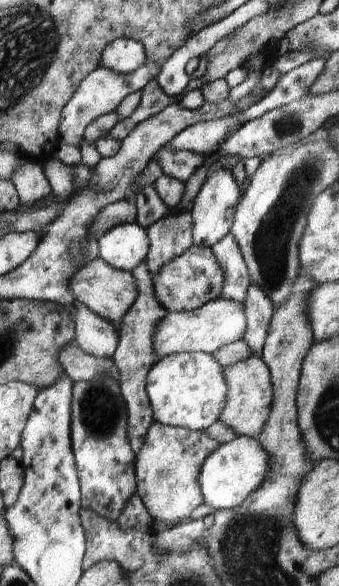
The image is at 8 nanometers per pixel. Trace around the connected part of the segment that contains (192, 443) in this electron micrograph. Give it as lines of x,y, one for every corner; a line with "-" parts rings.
154,420
145,437
144,447
137,453
136,492
142,499
153,521
159,519
167,523
179,523
193,514
196,507
204,504
201,491
200,473
205,459
219,447
206,431
193,431
183,427
173,427

